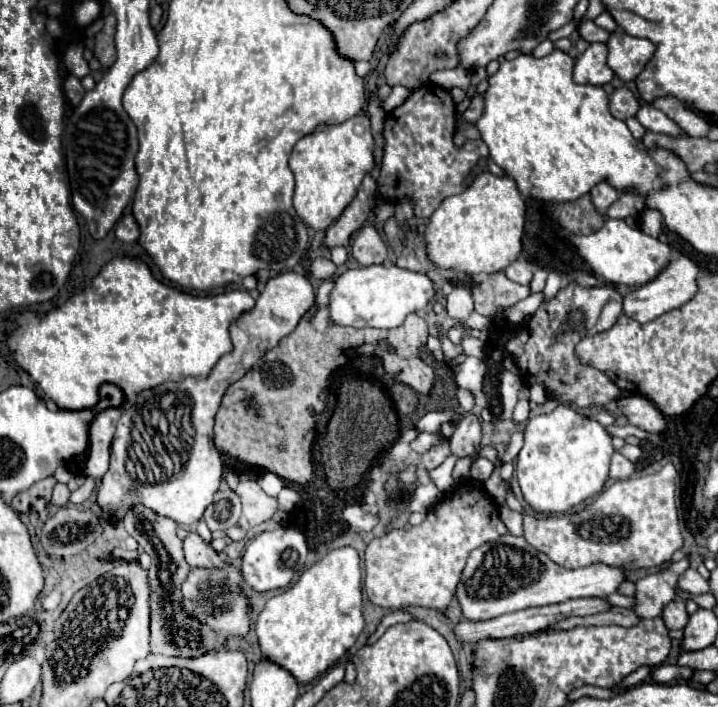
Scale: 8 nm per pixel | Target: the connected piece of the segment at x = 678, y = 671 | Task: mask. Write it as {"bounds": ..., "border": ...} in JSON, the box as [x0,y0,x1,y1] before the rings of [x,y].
{"bounds":[653,664,693,682],"border":[[[661,664],[659,668],[653,670],[653,680],[655,680],[655,682],[671,682],[673,678],[689,680],[691,674],[693,674],[691,668],[681,668],[681,666],[671,666],[671,664]]]}

